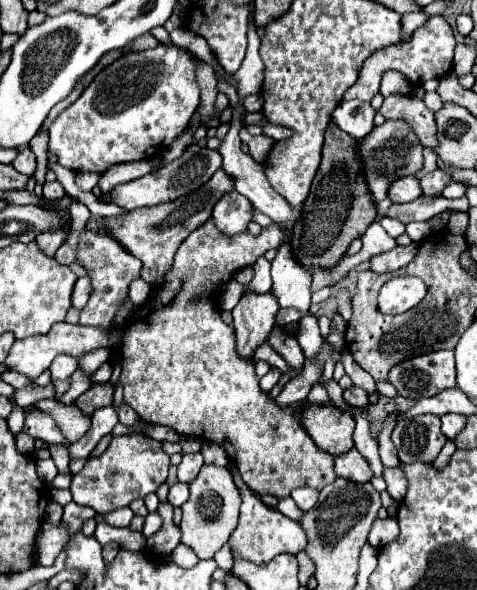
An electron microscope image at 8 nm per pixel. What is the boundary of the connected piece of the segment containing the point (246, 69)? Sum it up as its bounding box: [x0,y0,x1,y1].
[233,16,263,100]

